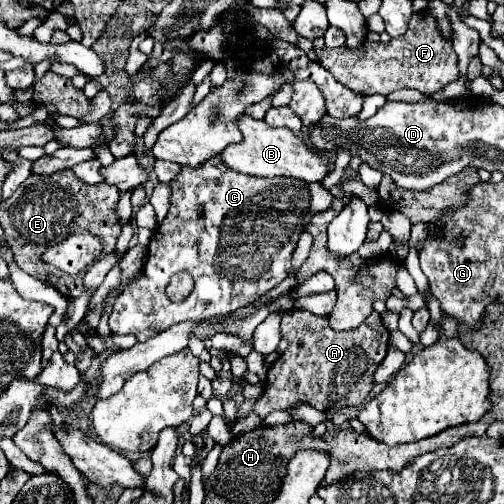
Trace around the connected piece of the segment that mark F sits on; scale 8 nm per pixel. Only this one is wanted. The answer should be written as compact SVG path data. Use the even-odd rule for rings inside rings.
M414 13L404 37L392 39L390 43L366 41L362 51L346 51L346 47L316 51L324 69L328 69L342 85L360 95L390 95L396 89L416 89L424 95L444 89L448 83L458 79L458 57L450 41L438 35L438 25L430 13Z

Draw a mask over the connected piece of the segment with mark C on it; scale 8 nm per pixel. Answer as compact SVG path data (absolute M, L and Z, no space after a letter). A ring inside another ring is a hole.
M220 157L208 159L198 169L182 167L182 171L172 181L170 211L160 223L160 227L154 229L152 241L148 245L144 275L128 283L126 289L114 301L114 309L110 313L112 333L134 335L140 343L144 343L150 337L166 331L174 323L224 317L264 297L270 289L274 289L288 277L288 273L292 271L292 253L296 249L300 233L310 223L310 217L330 207L332 199L332 193L322 189L320 183L302 183L300 179L286 177L264 179L236 173L228 169ZM178 271L190 271L194 275L196 285L188 299L174 303L166 297L164 287Z

